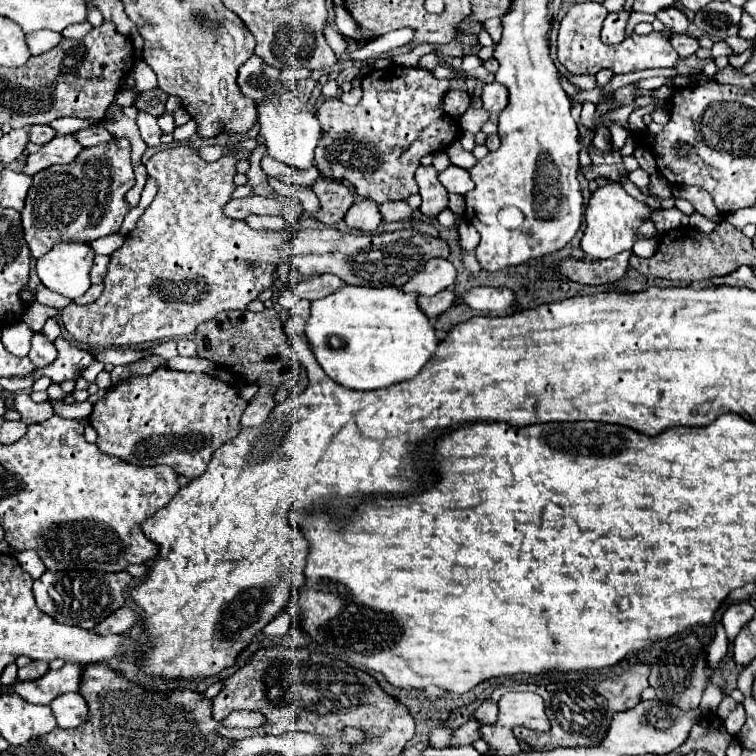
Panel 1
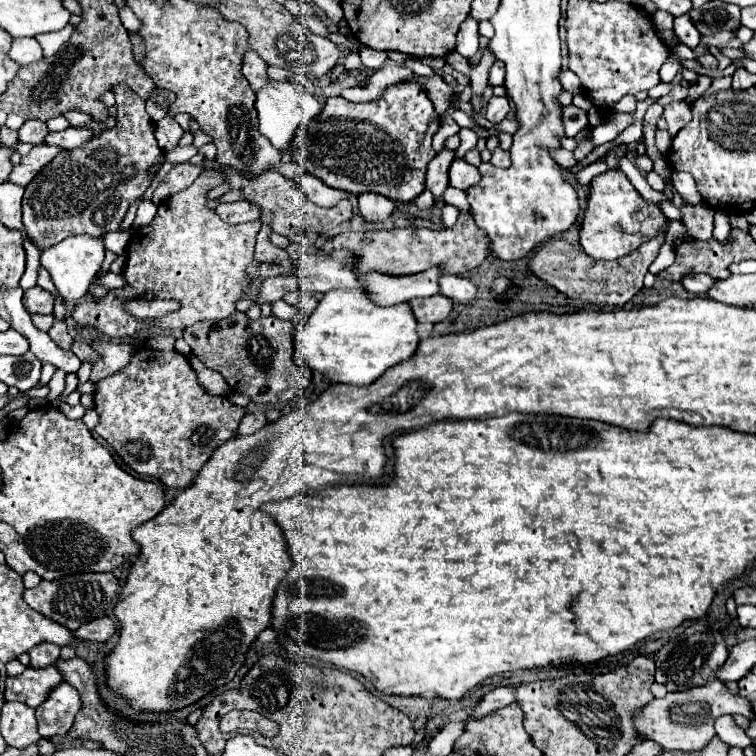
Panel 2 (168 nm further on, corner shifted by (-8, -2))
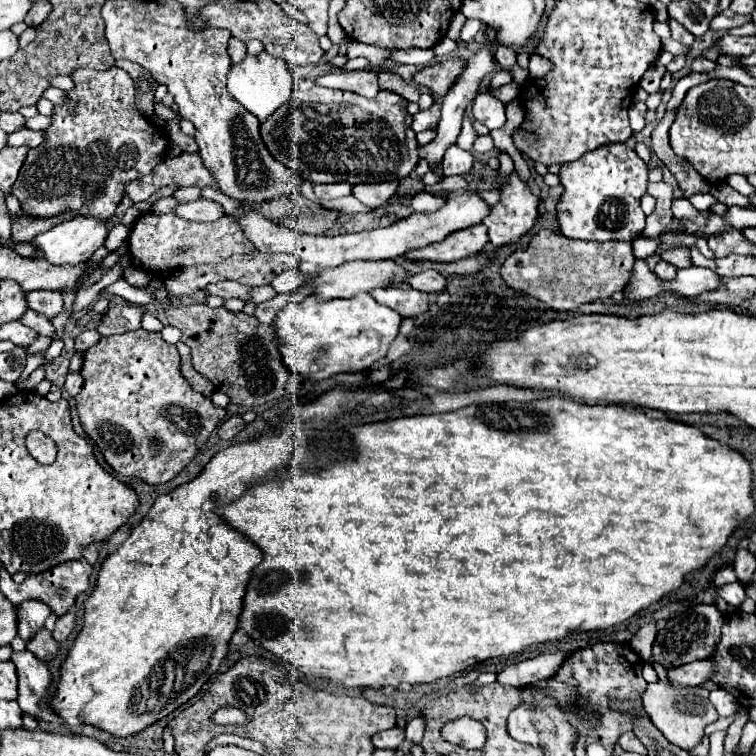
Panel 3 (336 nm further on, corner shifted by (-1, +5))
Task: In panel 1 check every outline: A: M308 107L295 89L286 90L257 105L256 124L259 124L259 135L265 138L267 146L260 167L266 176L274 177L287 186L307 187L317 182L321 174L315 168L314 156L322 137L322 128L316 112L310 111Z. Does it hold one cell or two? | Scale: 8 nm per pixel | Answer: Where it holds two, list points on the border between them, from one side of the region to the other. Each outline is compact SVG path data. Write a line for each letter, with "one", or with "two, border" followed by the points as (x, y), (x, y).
A: two, border (267, 153), (275, 159), (284, 161), (294, 167), (314, 167)

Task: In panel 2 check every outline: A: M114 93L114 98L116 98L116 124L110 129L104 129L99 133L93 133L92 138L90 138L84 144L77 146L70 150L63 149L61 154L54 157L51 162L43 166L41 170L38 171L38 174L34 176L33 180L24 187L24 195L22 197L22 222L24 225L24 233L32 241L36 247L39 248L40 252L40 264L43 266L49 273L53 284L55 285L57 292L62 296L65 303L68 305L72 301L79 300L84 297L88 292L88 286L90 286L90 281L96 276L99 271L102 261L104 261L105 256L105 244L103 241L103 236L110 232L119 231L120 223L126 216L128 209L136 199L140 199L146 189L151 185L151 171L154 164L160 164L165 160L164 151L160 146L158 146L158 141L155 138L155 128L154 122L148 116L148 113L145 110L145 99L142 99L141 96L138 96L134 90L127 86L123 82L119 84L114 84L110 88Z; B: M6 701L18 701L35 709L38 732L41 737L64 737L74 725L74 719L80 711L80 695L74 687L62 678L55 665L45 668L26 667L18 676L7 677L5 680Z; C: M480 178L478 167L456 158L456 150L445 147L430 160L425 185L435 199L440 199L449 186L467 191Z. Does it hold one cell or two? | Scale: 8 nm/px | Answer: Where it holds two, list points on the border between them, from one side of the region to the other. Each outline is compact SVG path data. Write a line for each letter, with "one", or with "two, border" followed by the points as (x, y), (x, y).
A: two, border (102, 237), (82, 232), (69, 235), (41, 251)
B: two, border (65, 681), (55, 685), (37, 706), (37, 709)
C: two, border (456, 158), (448, 169), (449, 185)

